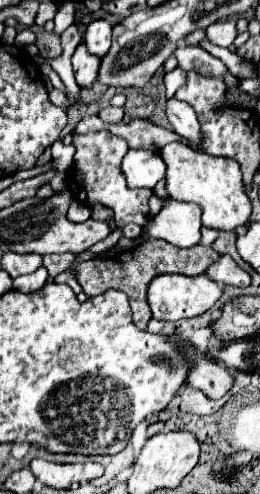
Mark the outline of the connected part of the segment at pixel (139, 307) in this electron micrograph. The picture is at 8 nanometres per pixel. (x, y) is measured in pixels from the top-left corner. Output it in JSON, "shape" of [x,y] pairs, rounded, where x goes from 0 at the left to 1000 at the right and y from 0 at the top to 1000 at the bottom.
{"shape":[[[565,484],[558,492],[512,500],[481,512],[458,512],[442,520],[419,520],[419,524],[304,528],[296,516],[242,512],[242,516],[165,516],[165,536],[173,536],[188,561],[219,561],[242,549],[281,549],[288,565],[304,569],[304,577],[319,581],[319,593],[335,601],[365,601],[365,597],[419,589],[419,585],[458,585],[458,589],[488,593],[496,613],[504,613],[504,630],[512,630],[512,654],[527,658],[527,666],[550,670],[565,662],[573,646],[585,644],[581,626],[565,613],[565,577],[581,573],[581,565],[596,557],[627,557],[627,553],[773,557],[835,524],[842,524],[842,512],[819,508],[812,500],[750,496],[727,504],[696,504],[696,500],[673,500],[673,496],[619,488],[619,484]]]}

